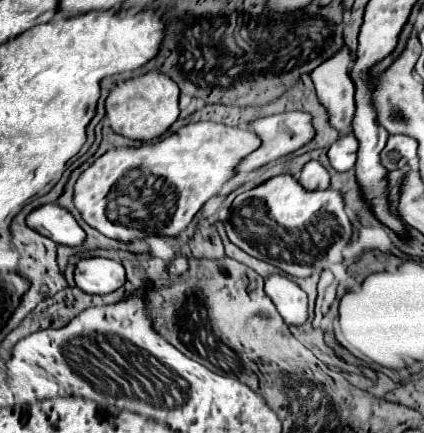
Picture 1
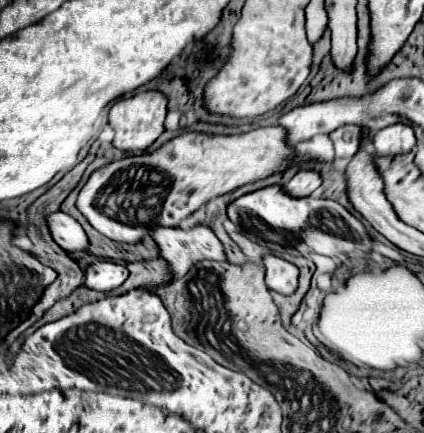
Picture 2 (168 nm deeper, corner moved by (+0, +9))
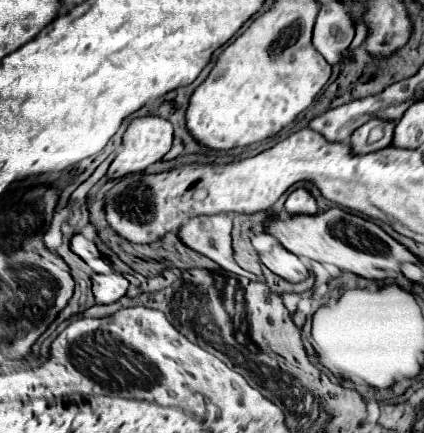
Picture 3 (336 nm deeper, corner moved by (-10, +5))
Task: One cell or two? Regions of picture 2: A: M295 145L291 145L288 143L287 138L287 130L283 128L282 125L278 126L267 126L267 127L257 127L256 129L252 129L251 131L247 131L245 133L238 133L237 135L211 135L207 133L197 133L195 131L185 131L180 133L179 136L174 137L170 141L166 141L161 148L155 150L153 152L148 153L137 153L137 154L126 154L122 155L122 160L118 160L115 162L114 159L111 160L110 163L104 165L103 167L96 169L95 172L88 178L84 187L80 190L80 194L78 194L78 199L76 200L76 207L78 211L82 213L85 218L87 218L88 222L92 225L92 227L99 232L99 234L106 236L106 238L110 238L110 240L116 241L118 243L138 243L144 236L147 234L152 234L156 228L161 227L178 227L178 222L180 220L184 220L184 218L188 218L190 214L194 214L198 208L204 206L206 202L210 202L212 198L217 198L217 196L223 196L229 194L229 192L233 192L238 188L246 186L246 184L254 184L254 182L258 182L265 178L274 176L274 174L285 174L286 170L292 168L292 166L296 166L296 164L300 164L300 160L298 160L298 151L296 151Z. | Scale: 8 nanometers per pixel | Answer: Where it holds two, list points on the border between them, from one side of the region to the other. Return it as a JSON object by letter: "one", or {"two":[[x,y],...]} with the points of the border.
{"A":"one"}

